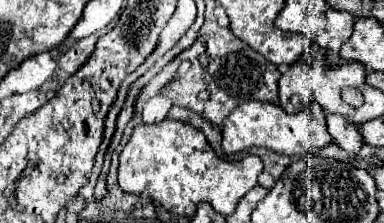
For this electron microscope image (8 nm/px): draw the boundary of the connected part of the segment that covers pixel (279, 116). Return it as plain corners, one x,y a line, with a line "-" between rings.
244,102
240,104
240,108
236,108
222,126
222,150
224,154
240,154
246,152
254,146
264,146
266,150
272,152
280,152
286,156
294,156
294,154
304,154
310,150
318,150
324,148
326,144
330,144
330,134
326,130
326,116
324,110
320,108
320,104
312,102
306,104
300,112
296,114
288,114
284,112
278,104
268,104
268,102

